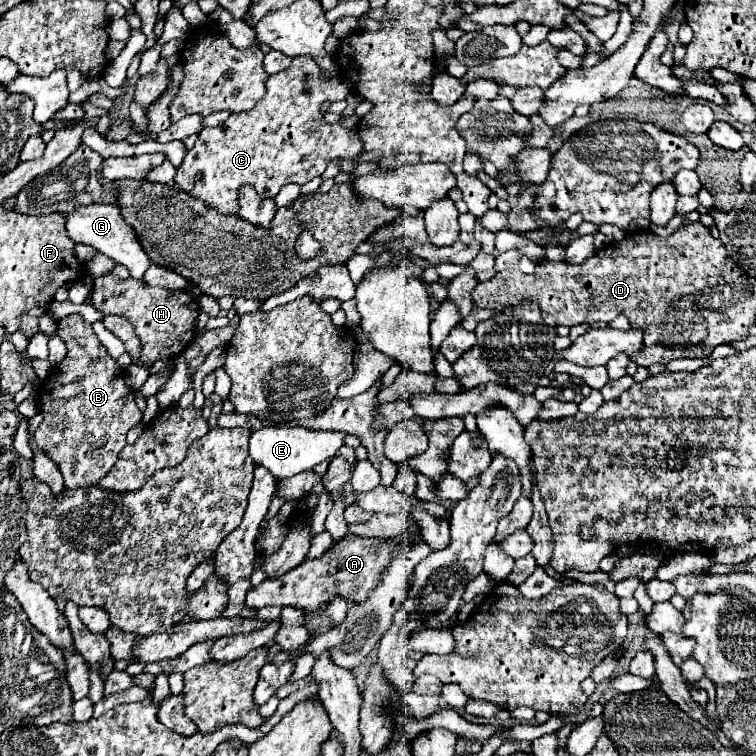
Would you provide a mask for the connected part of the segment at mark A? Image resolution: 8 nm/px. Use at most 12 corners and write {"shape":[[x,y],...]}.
{"shape":[[346,535],[248,589],[246,607],[366,601],[390,541]]}

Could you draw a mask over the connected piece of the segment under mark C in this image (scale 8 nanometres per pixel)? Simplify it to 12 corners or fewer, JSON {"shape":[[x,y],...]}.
{"shape":[[310,56],[268,77],[250,111],[204,127],[176,185],[222,213],[236,189],[276,197],[362,141],[328,125],[346,99]]}

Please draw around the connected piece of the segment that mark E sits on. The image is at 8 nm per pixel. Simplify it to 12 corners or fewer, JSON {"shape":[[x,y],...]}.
{"shape":[[262,427],[250,457],[278,481],[332,459],[348,433]]}

